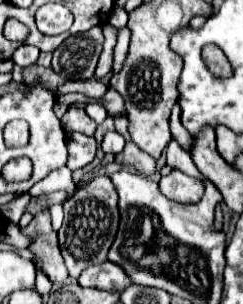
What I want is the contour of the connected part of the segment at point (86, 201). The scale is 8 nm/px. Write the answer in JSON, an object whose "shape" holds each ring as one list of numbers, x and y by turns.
{"shape":[[91,180,87,184,81,184,75,196,63,204,65,220,59,230,59,246,71,278,79,278,79,274,91,264,103,264,115,240,117,226,119,226,117,202,103,202,103,198,99,198,99,202,101,204,95,204,95,192,93,192,93,180]]}

